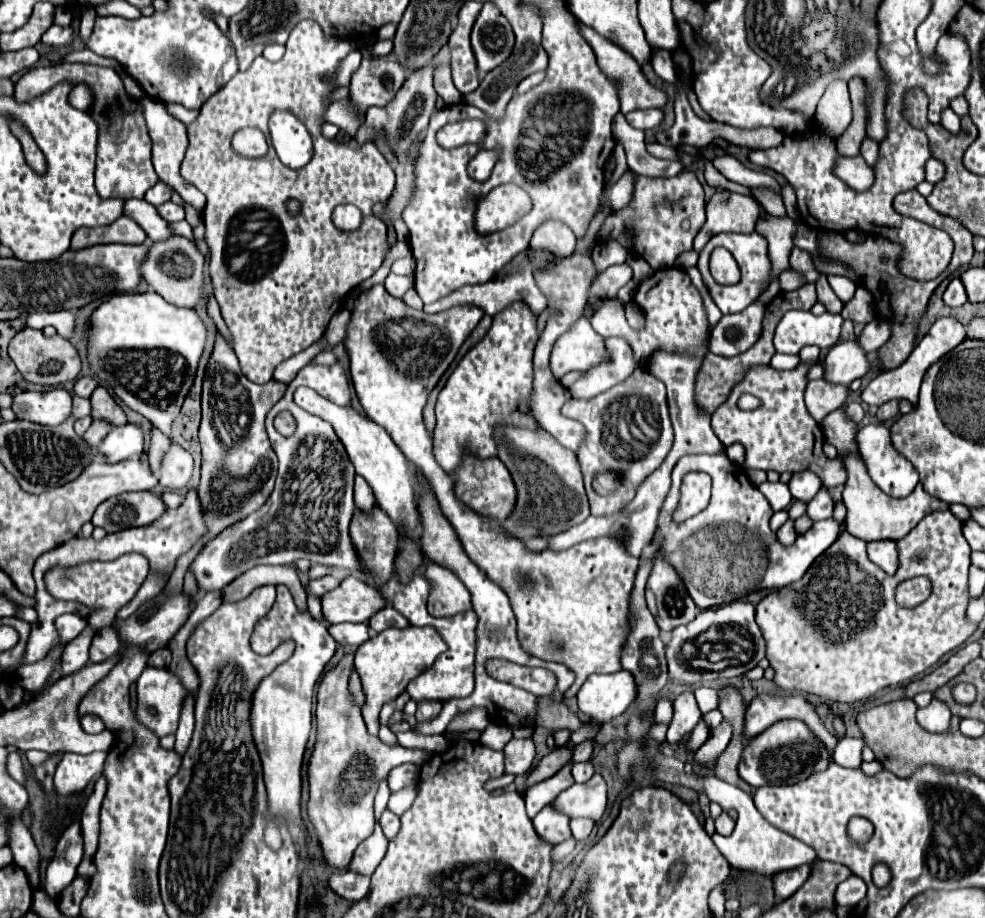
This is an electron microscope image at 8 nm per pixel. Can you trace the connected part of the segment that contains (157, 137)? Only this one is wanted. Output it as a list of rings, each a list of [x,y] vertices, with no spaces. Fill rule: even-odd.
[[[144,96],[142,100],[142,106],[144,106],[144,116],[146,116],[146,124],[148,124],[148,132],[150,132],[150,138],[154,142],[154,148],[152,148],[152,162],[154,162],[154,168],[156,168],[156,174],[162,182],[170,184],[186,204],[194,206],[198,212],[202,212],[204,208],[204,196],[190,184],[186,184],[180,176],[180,162],[184,158],[184,152],[186,152],[186,146],[188,146],[188,136],[186,136],[186,126],[176,120],[174,116],[170,116],[166,112],[166,106],[158,100],[150,100],[148,96]]]

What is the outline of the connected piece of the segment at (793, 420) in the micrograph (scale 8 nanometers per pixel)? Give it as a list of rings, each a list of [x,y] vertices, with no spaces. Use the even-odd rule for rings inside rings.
[[[800,364],[794,370],[788,372],[780,372],[774,370],[772,366],[754,366],[752,370],[748,370],[748,374],[744,376],[744,380],[740,384],[734,386],[734,390],[730,392],[728,400],[716,408],[716,412],[712,414],[712,430],[718,436],[718,440],[724,446],[730,446],[734,442],[740,442],[746,448],[746,460],[744,460],[744,468],[760,468],[760,470],[776,470],[776,472],[804,472],[804,470],[812,470],[820,476],[822,484],[826,488],[834,488],[846,482],[846,470],[840,458],[828,460],[822,452],[822,444],[824,444],[824,436],[820,430],[820,424],[808,414],[806,406],[804,406],[804,388],[808,384],[806,380],[806,372],[808,372],[810,364]],[[742,394],[754,394],[762,400],[762,406],[756,410],[740,410],[738,408],[738,398]]]

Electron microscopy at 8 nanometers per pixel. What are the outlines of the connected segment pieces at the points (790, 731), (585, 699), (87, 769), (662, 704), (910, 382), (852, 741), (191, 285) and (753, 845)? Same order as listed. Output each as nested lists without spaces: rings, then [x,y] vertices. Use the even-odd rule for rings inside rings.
[[[780,720],[762,732],[758,738],[750,738],[744,744],[742,760],[738,766],[740,778],[750,786],[770,786],[770,784],[796,784],[806,780],[814,772],[826,770],[830,764],[828,748],[810,732],[802,720]]]
[[[626,670],[614,674],[592,674],[576,694],[578,708],[598,722],[608,722],[626,712],[636,696],[638,690],[634,676]]]
[[[66,752],[54,774],[56,792],[58,794],[82,792],[96,774],[102,774],[104,760],[106,752],[92,752],[86,756]]]
[[[662,698],[654,710],[654,722],[656,724],[668,724],[670,720],[672,720],[672,702]]]
[[[940,318],[940,320],[936,320],[934,326],[930,328],[930,332],[920,340],[920,344],[914,348],[914,352],[910,354],[910,358],[908,358],[902,366],[898,366],[896,370],[878,374],[878,376],[862,390],[862,394],[860,394],[862,400],[864,400],[868,406],[882,406],[884,402],[898,400],[898,398],[906,398],[906,400],[910,400],[912,404],[916,404],[916,402],[918,402],[918,390],[920,390],[920,382],[922,382],[924,372],[926,372],[936,360],[940,360],[946,352],[950,352],[952,348],[956,348],[964,338],[966,338],[964,326],[962,326],[956,318]]]
[[[840,738],[836,748],[834,748],[834,754],[832,754],[832,760],[840,766],[846,766],[846,768],[860,768],[862,764],[862,748],[864,748],[864,740],[862,738]]]
[[[172,236],[170,240],[162,240],[162,244],[150,246],[146,260],[142,260],[142,278],[166,302],[182,308],[194,308],[202,300],[204,292],[204,256],[188,238]]]
[[[706,776],[704,778],[704,794],[708,796],[710,802],[716,802],[722,810],[736,810],[738,812],[738,820],[736,820],[736,828],[732,832],[732,836],[724,838],[720,834],[714,834],[712,840],[718,846],[718,850],[726,856],[726,860],[734,866],[734,868],[746,868],[746,870],[756,870],[760,874],[774,874],[780,870],[788,870],[788,868],[796,868],[802,864],[810,864],[816,860],[816,852],[814,848],[806,846],[802,840],[774,828],[754,806],[752,796],[742,792],[740,788],[726,784],[722,780],[718,780],[716,776]]]

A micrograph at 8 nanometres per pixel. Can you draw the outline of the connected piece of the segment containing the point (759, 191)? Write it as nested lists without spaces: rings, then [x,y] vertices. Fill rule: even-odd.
[[[752,188],[750,192],[768,214],[772,214],[772,216],[784,216],[786,214],[784,204],[782,204],[782,196],[778,196],[778,192],[770,192],[768,188]]]

